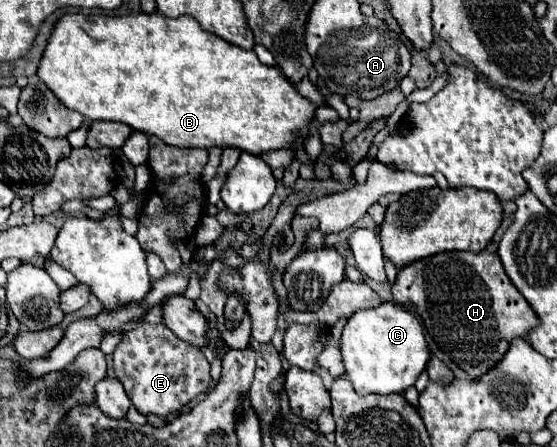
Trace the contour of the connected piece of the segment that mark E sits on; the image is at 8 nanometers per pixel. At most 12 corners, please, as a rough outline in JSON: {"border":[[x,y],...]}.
{"border":[[140,323],[114,351],[134,407],[166,417],[210,389],[198,347]]}

